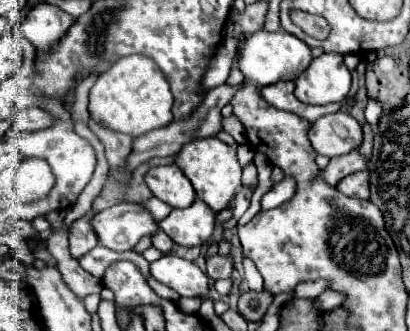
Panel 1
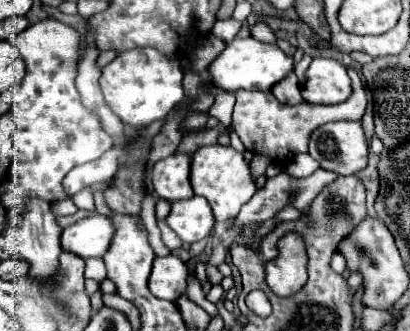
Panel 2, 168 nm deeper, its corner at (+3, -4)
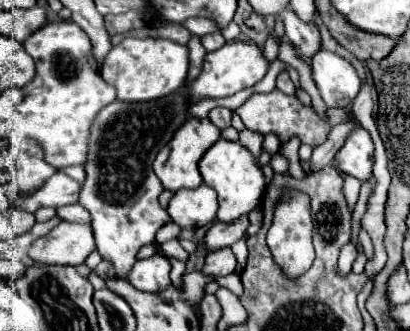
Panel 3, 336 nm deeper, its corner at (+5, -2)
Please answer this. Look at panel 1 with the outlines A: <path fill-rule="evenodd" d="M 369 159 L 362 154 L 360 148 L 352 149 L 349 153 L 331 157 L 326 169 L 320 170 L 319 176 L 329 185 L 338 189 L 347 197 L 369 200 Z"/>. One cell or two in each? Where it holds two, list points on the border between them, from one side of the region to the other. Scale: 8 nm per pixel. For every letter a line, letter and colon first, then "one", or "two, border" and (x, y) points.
A: two, border (366, 170), (357, 170), (347, 174), (337, 185)

